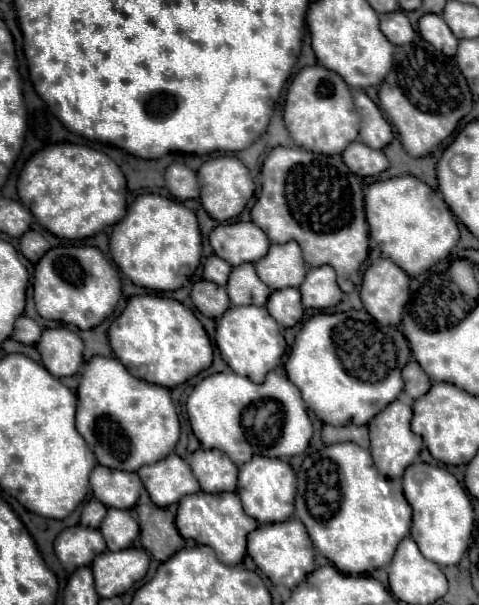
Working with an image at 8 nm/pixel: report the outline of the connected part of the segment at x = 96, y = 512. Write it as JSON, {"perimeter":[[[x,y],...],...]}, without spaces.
{"perimeter":[[[92,499],[92,501],[88,501],[86,507],[84,507],[80,523],[86,525],[86,527],[94,527],[94,529],[96,529],[96,527],[102,523],[102,517],[106,517],[106,507],[104,507],[100,501]]]}

